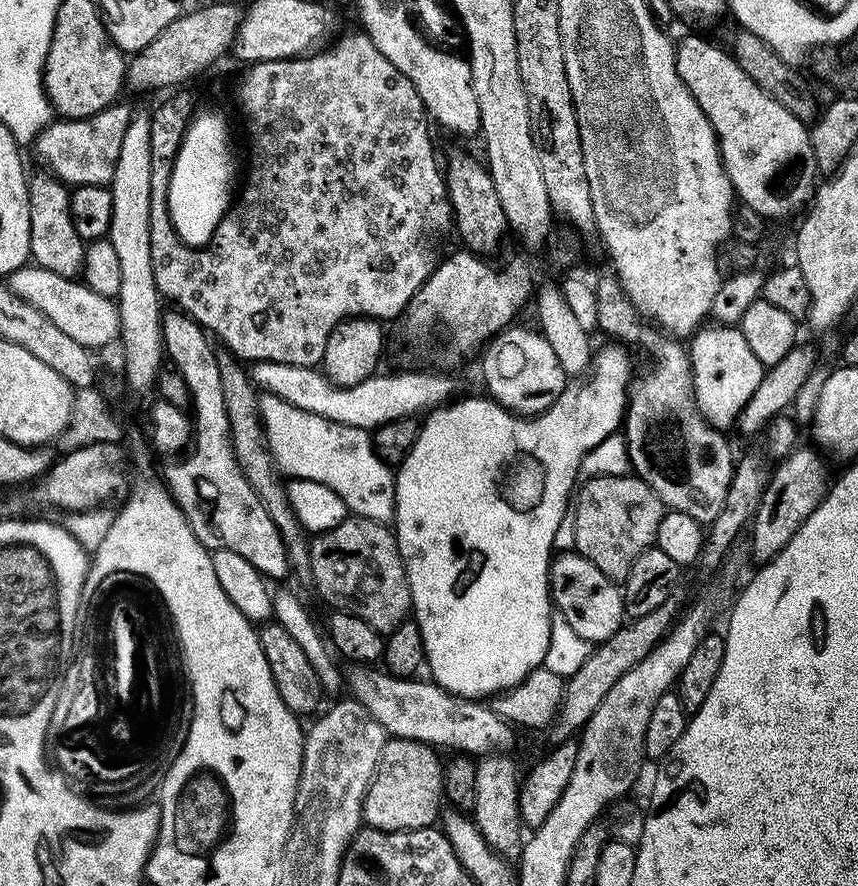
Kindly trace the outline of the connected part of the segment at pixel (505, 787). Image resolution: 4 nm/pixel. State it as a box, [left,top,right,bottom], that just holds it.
[473,752,524,860]

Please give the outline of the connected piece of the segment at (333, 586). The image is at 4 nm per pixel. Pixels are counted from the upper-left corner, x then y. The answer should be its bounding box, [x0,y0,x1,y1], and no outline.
[310,514,412,634]

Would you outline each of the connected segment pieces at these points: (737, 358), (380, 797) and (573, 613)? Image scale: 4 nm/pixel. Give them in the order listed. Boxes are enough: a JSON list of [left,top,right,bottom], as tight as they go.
[[690,323,765,430],[363,739,445,832],[550,550,625,642]]

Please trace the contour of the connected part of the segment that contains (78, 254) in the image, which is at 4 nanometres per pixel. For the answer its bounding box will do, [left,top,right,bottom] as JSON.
[28,170,86,278]

